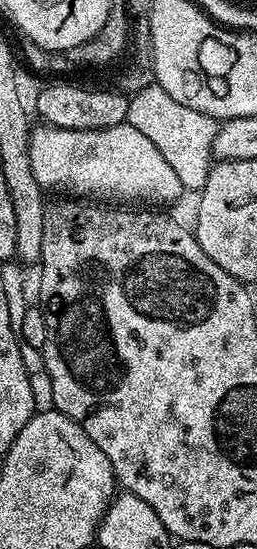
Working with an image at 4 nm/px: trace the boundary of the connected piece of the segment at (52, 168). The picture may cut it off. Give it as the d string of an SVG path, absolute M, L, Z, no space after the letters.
M127 122L121 123L118 126L110 126L104 130L80 130L73 131L72 129L60 129L59 127L47 127L45 125L38 125L31 130L30 133L30 160L32 161L32 173L36 177L36 181L42 186L47 192L50 191L67 191L67 196L70 197L86 197L86 194L90 193L94 195L95 200L107 201L113 203L116 201L118 205L138 205L140 201L144 201L146 205L155 205L158 207L165 207L170 203L176 202L180 195L184 193L184 188L180 185L180 177L176 176L176 173L172 170L172 165L168 164L168 161L164 160L164 155L160 153L156 145L149 141L148 137L144 136L144 133L140 133L138 129L133 129Z

